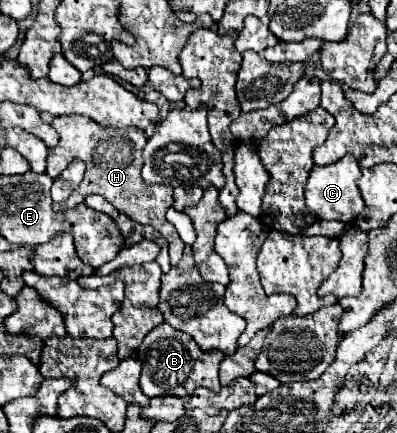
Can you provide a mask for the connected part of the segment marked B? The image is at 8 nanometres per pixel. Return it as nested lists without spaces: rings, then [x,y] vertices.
[[[169,324],[157,326],[151,330],[145,338],[143,344],[137,350],[137,358],[143,364],[141,372],[141,390],[153,398],[153,396],[179,396],[187,400],[195,388],[203,386],[209,390],[219,390],[219,362],[223,360],[221,350],[211,350],[203,352],[197,342],[187,336],[185,332],[179,332],[171,328]]]

